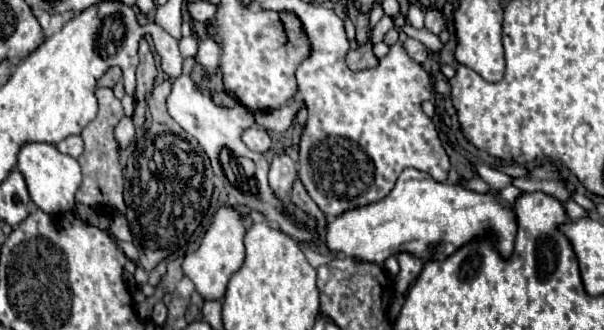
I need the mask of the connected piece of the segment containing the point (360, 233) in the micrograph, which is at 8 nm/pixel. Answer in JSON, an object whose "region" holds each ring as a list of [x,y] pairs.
{"region":[[[405,168],[399,174],[389,196],[381,198],[379,202],[365,204],[349,212],[341,212],[341,216],[335,216],[333,220],[329,220],[325,226],[325,246],[333,254],[343,254],[367,264],[383,264],[389,256],[397,256],[401,252],[407,252],[419,258],[423,264],[427,264],[427,260],[449,258],[453,252],[457,252],[461,246],[465,246],[469,240],[475,240],[475,238],[479,240],[491,238],[497,252],[503,258],[509,258],[513,254],[515,234],[517,234],[517,220],[515,220],[513,208],[501,204],[493,192],[479,194],[479,192],[463,188],[457,182],[437,182],[427,172]]]}

